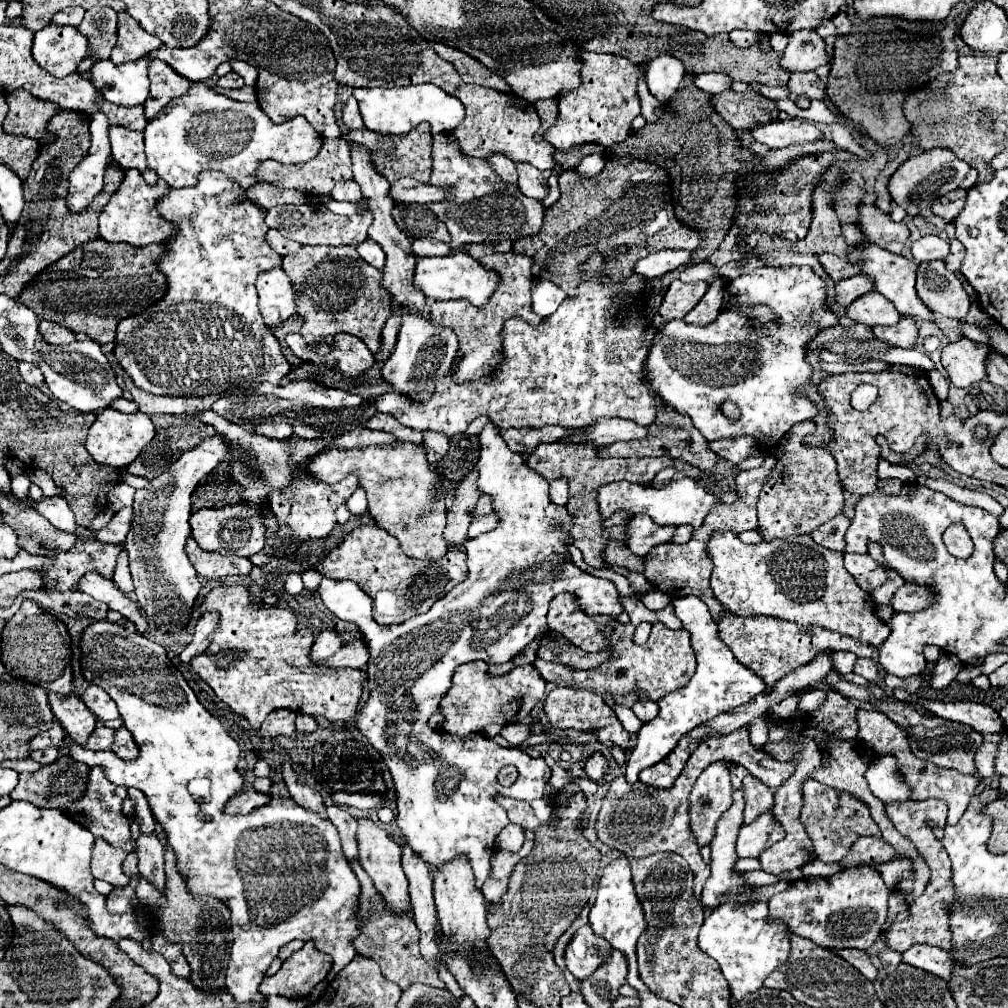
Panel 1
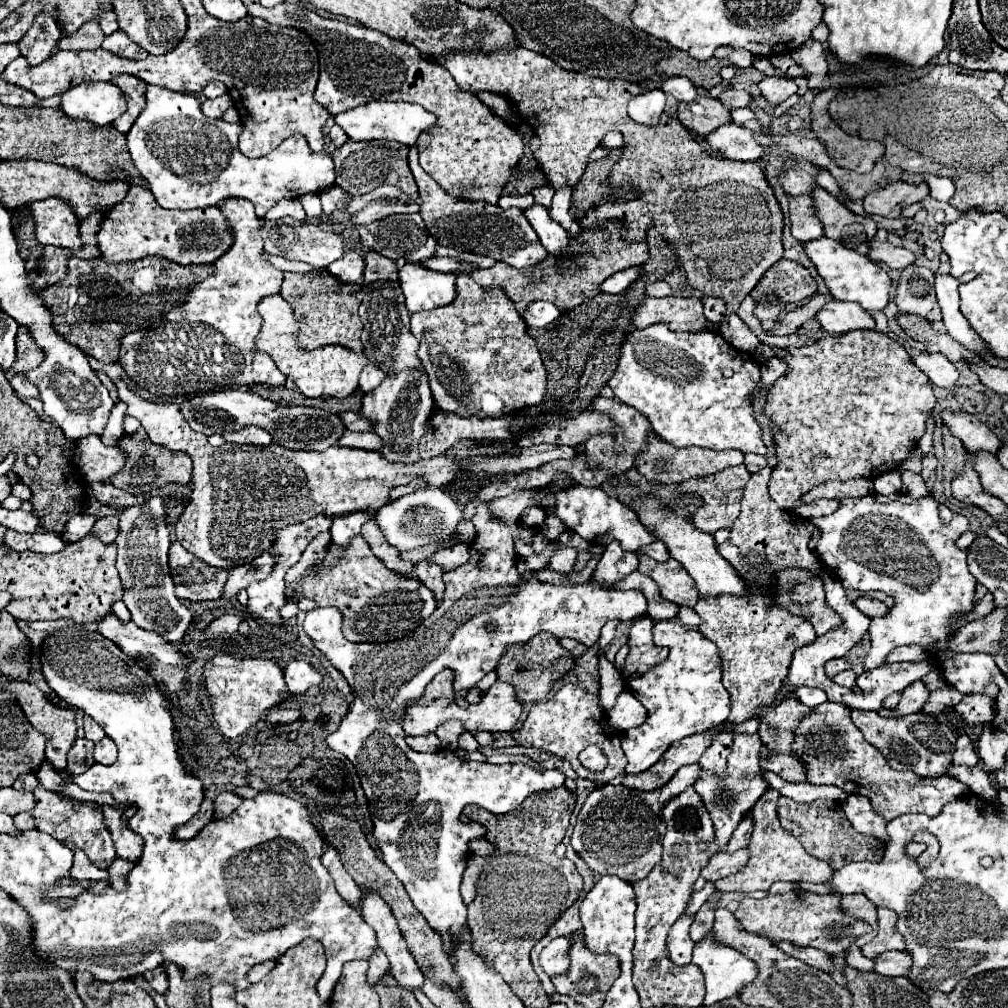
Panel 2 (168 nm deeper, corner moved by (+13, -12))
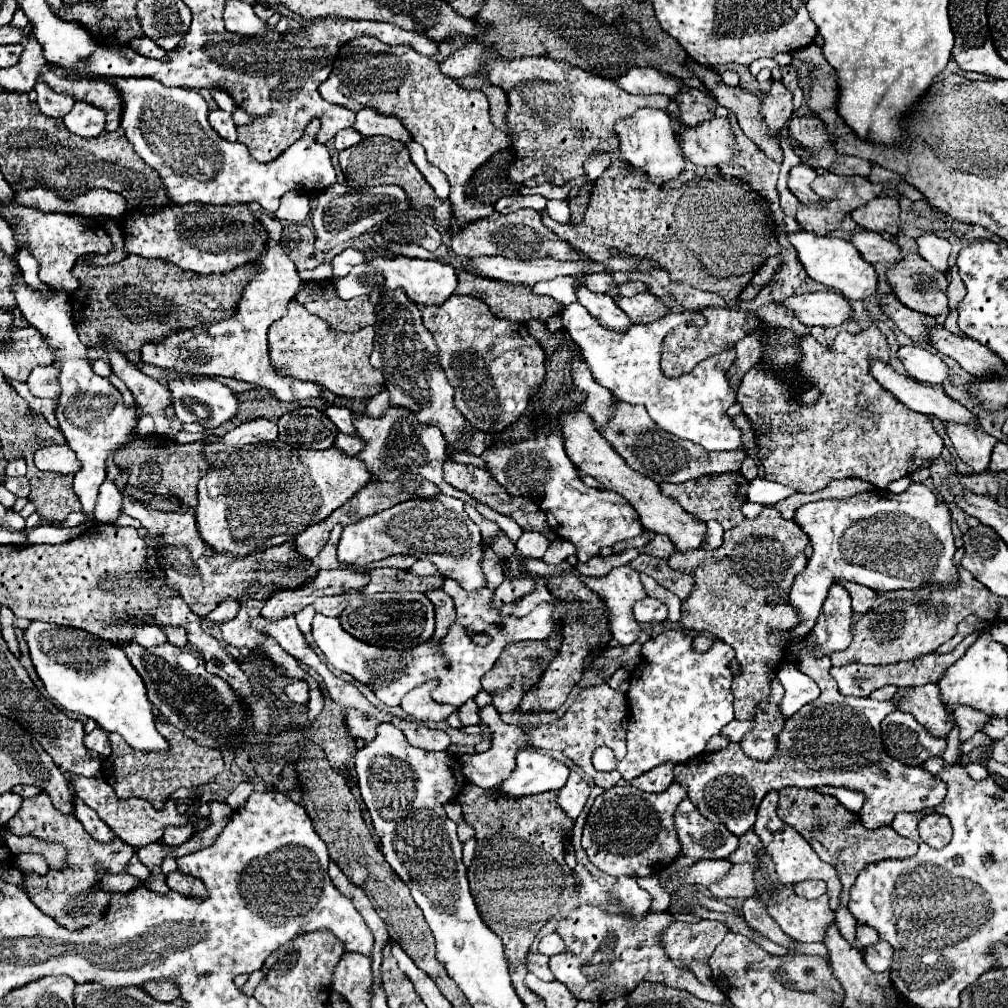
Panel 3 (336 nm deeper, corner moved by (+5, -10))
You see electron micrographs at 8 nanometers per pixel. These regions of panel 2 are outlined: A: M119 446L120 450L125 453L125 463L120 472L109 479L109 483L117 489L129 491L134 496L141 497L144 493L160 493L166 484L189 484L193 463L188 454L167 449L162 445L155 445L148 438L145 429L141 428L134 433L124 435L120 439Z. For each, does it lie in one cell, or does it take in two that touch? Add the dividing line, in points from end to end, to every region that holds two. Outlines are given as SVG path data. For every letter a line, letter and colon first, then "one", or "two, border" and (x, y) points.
A: one

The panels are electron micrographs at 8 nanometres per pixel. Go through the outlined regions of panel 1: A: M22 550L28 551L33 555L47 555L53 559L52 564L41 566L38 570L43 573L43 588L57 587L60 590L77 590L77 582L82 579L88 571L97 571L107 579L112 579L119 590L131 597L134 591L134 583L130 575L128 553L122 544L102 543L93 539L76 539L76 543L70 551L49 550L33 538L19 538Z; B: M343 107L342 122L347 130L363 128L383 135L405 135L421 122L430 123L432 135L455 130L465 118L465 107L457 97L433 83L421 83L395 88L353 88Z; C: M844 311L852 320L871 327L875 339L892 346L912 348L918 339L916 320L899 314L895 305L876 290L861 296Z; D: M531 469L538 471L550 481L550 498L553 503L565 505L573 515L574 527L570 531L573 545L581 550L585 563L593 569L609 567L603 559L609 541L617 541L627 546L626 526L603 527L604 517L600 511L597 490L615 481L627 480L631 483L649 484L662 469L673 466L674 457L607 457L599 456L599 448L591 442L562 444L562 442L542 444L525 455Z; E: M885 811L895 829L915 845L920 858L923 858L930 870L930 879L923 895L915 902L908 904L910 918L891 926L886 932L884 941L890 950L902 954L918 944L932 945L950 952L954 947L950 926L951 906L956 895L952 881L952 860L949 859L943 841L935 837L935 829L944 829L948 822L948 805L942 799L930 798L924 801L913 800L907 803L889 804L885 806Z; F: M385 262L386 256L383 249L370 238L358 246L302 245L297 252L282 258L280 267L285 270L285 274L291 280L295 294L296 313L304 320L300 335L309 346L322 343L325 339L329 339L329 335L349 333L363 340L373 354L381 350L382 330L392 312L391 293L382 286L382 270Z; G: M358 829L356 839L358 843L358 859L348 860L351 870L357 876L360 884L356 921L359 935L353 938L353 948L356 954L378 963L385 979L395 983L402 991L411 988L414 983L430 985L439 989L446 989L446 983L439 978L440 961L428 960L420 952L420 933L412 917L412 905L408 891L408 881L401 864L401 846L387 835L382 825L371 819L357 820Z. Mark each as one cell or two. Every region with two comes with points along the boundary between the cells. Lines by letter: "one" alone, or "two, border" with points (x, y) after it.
A: two, border (122, 545), (115, 561), (112, 578)
B: two, border (354, 95), (358, 111), (365, 127)
C: two, border (902, 316), (897, 323), (871, 327)
D: two, border (550, 482), (554, 478), (563, 476), (566, 478), (568, 483), (566, 505)
E: one
F: two, border (356, 246), (356, 251), (365, 261), (381, 270)
G: two, border (358, 859), (358, 862), (386, 904), (393, 911), (408, 911), (410, 913)

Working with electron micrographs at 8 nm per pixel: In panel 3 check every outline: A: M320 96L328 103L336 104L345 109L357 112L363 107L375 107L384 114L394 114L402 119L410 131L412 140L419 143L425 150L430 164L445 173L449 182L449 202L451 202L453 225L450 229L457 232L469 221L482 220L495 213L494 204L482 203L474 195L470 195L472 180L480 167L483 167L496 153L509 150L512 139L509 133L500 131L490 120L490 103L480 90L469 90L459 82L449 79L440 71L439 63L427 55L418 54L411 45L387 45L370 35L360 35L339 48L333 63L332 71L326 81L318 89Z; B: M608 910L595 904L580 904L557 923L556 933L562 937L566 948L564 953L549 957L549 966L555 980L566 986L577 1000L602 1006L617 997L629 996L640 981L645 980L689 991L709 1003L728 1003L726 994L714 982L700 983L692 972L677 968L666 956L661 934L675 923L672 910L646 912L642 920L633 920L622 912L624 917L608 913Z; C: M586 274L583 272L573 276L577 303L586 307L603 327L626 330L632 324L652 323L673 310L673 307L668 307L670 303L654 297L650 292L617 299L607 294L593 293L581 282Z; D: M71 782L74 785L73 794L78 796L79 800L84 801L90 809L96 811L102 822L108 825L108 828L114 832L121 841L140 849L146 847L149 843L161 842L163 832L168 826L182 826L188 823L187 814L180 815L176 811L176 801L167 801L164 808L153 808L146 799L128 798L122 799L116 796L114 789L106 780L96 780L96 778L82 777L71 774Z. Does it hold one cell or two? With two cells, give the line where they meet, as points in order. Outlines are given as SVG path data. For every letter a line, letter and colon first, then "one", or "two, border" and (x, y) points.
A: one
B: one
C: two, border (616, 299), (614, 301), (632, 323)
D: one

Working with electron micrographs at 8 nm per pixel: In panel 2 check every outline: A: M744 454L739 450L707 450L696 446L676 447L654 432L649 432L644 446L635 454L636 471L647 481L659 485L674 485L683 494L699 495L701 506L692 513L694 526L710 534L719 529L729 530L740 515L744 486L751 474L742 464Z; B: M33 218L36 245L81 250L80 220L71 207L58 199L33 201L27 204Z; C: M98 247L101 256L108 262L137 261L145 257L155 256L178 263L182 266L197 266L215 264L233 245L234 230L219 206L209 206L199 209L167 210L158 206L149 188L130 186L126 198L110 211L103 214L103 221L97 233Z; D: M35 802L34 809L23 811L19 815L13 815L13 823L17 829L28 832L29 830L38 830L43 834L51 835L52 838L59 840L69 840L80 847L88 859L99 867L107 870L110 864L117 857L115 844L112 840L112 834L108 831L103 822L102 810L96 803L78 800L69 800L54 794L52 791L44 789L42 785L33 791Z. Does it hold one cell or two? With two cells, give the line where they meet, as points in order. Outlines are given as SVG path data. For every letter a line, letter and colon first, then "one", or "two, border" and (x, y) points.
A: two, border (741, 464), (727, 466), (722, 470), (701, 477), (687, 478), (676, 484)
B: one
C: one
D: one

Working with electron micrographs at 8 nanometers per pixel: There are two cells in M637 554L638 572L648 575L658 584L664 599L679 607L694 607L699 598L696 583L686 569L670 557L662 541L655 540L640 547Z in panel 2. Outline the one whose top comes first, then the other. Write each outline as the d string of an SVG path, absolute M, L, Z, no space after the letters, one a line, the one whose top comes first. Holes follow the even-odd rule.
M659 540L646 544L645 547L640 547L640 549L637 551L637 554L646 555L647 558L652 558L653 561L657 563L664 563L665 561L668 561L668 559L671 559L666 545Z
M638 554L638 559L638 572L648 575L658 584L664 599L676 603L679 607L694 607L698 602L696 583L676 559L657 563L643 554Z

